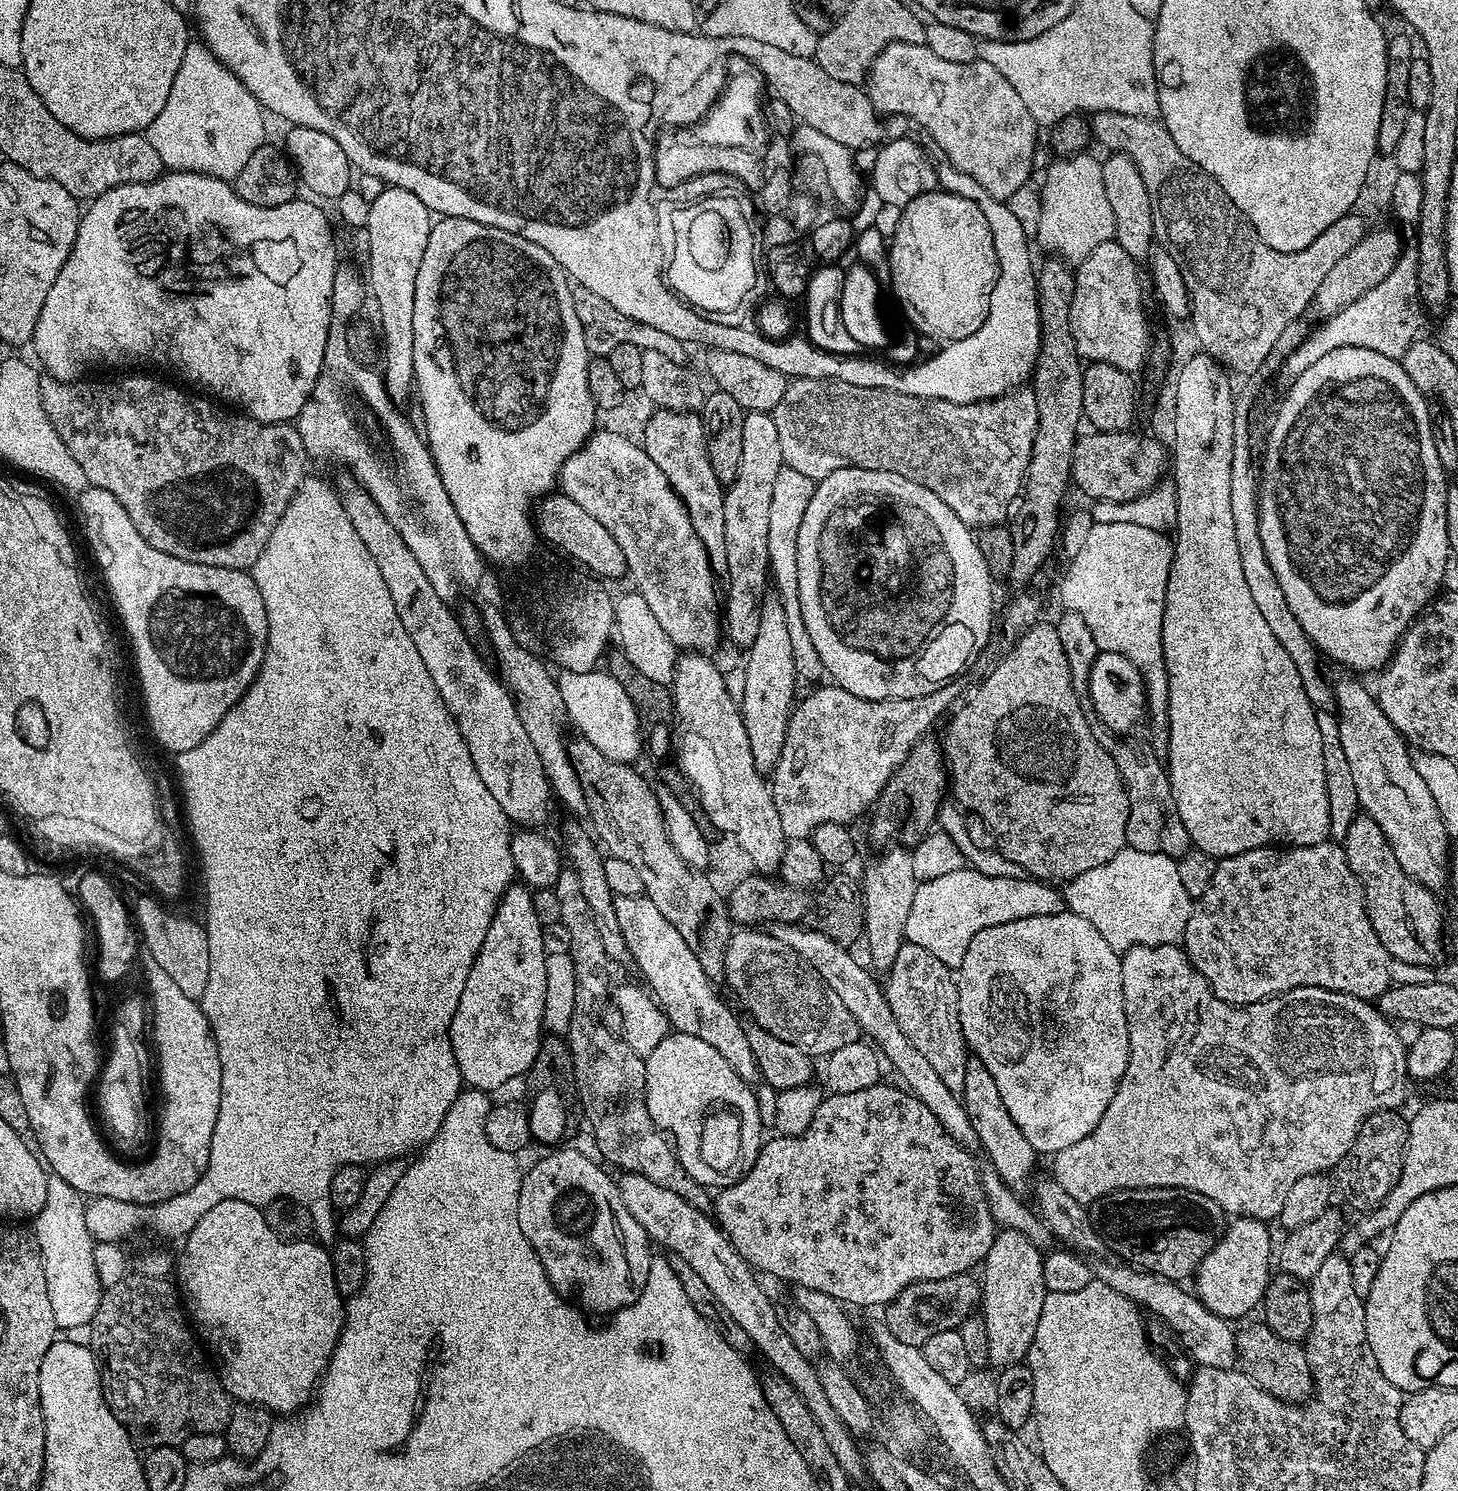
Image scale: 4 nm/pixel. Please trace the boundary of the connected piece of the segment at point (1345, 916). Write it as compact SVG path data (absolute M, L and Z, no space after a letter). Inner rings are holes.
M1336 842L1301 848L1288 846L1283 850L1276 846L1269 846L1217 859L1214 878L1210 881L1210 886L1206 886L1206 894L1195 897L1190 922L1186 922L1182 947L1188 953L1188 961L1196 967L1198 974L1202 974L1202 978L1206 978L1215 996L1222 998L1227 1004L1237 1006L1253 1004L1268 996L1277 996L1279 992L1289 992L1302 986L1318 986L1322 990L1334 990L1372 1002L1388 988L1393 987L1390 974L1393 959L1388 955L1386 946L1378 942L1378 934L1374 934L1374 926L1370 926L1370 918L1366 914L1364 905L1364 888L1358 882L1354 870L1350 870L1350 862L1346 858L1343 847Z

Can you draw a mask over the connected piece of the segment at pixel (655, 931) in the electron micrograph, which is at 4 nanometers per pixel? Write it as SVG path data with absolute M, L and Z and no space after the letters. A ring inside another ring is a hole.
M645 895L619 897L618 911L622 938L626 938L626 946L630 946L632 961L635 967L640 967L642 975L652 976L651 995L664 1009L669 1025L677 1032L694 1034L694 1038L710 1042L743 1080L755 1081L758 1071L754 1053L743 1033L742 1020L716 993L716 984L703 972L702 963L698 962L685 939Z

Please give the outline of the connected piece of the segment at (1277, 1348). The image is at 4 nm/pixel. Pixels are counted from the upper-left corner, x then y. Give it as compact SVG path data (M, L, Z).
M1263 1322L1248 1324L1236 1332L1236 1358L1239 1371L1245 1372L1259 1388L1287 1404L1302 1404L1314 1391L1310 1362L1306 1362L1303 1347L1286 1342L1286 1338L1278 1338L1278 1334Z

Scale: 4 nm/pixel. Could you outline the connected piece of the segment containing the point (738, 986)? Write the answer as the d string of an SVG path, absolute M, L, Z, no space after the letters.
M752 926L733 931L725 948L722 976L724 980L728 979L733 994L740 999L741 1006L749 1012L748 1016L752 1022L760 1025L770 1034L774 1034L776 1038L798 1046L811 1058L818 1058L818 1056L827 1058L842 1046L850 1046L854 1043L854 1036L852 1036L854 1021L850 1010L846 1010L842 998L838 998L838 994L834 994L834 990L826 986L823 978L793 948L786 946L786 942L778 942L778 938L774 938L771 931L757 930Z

